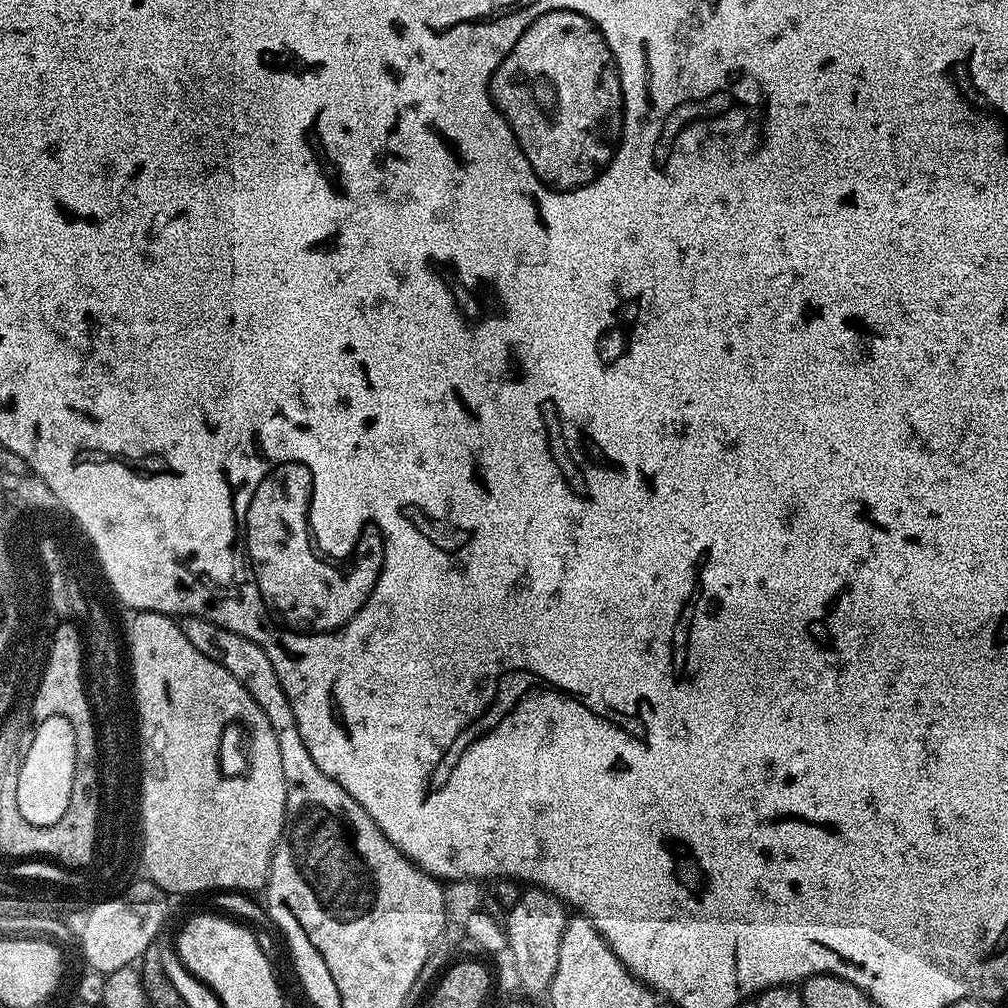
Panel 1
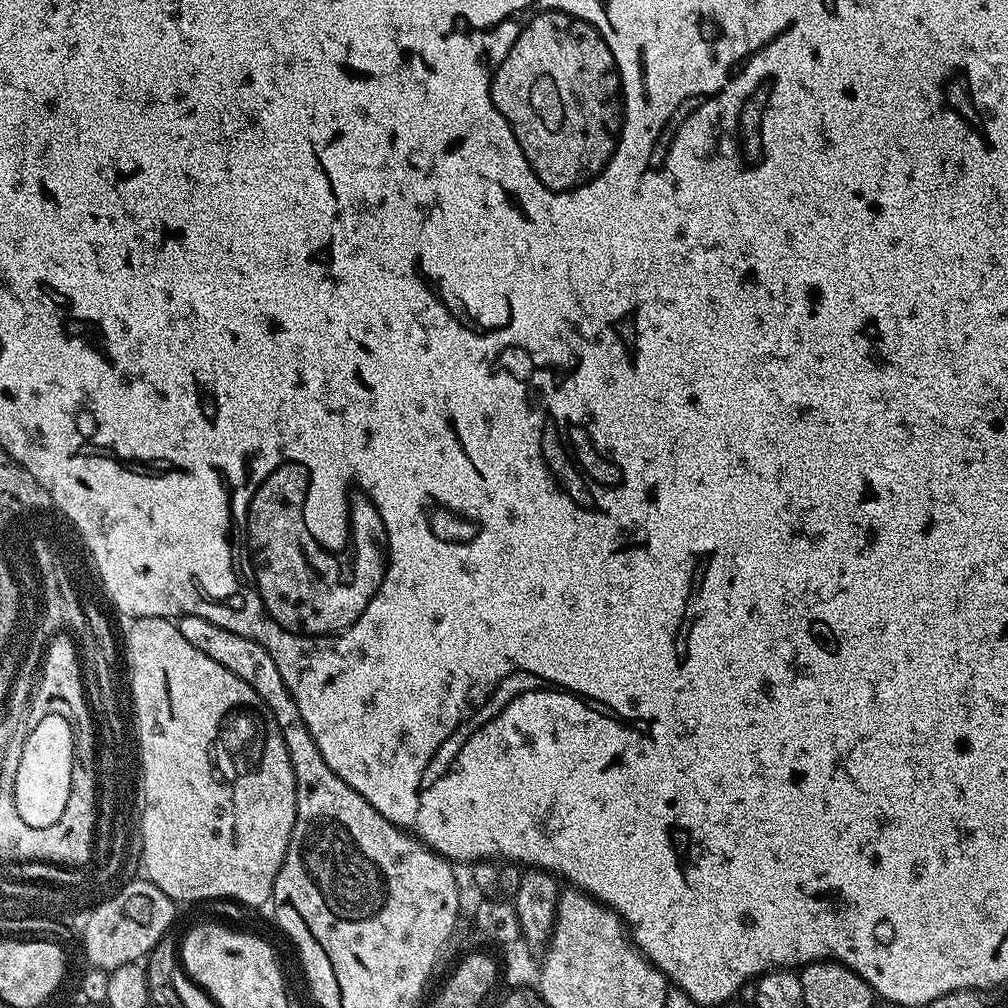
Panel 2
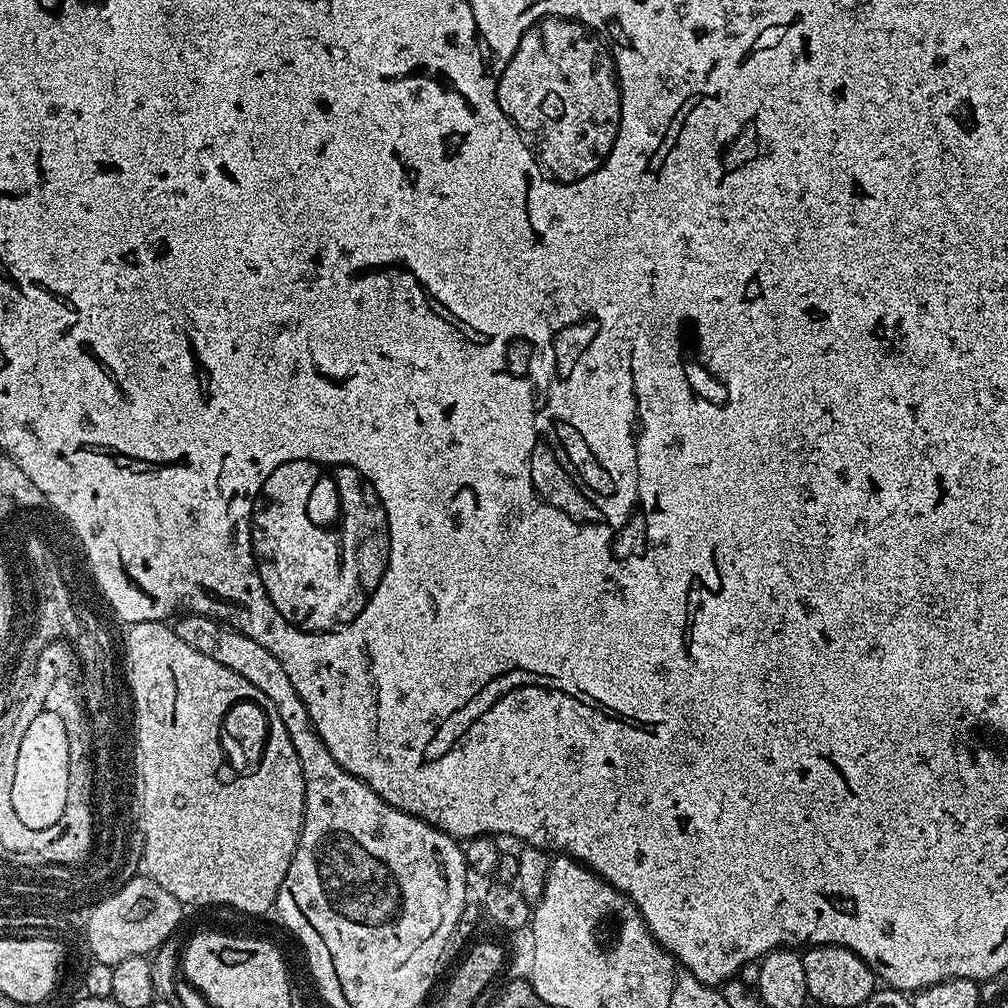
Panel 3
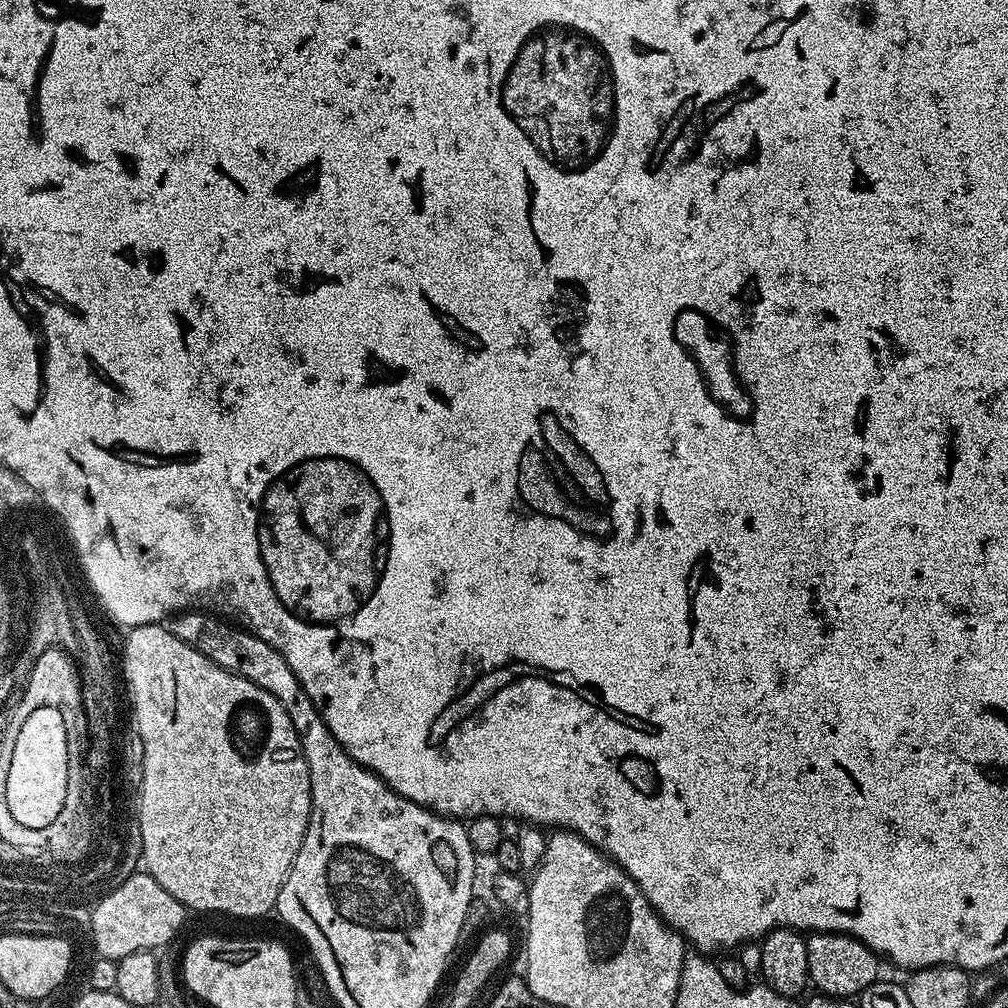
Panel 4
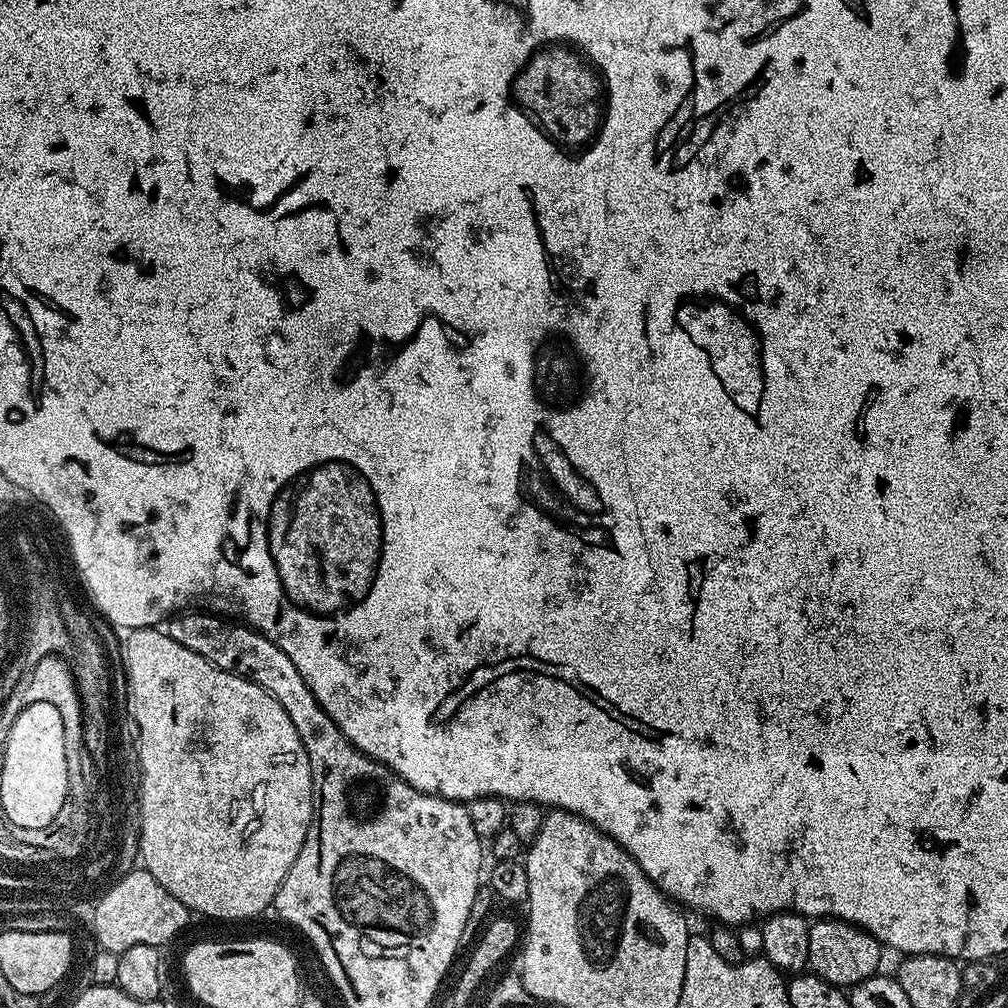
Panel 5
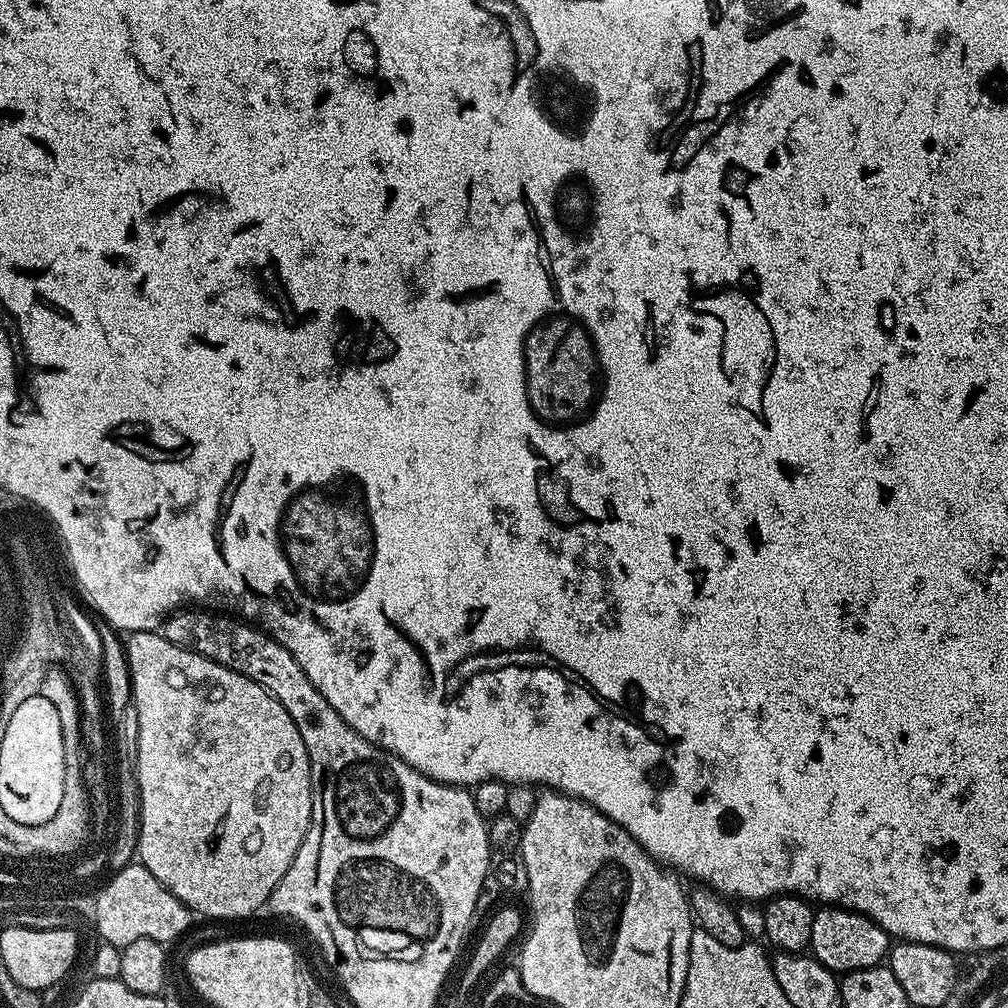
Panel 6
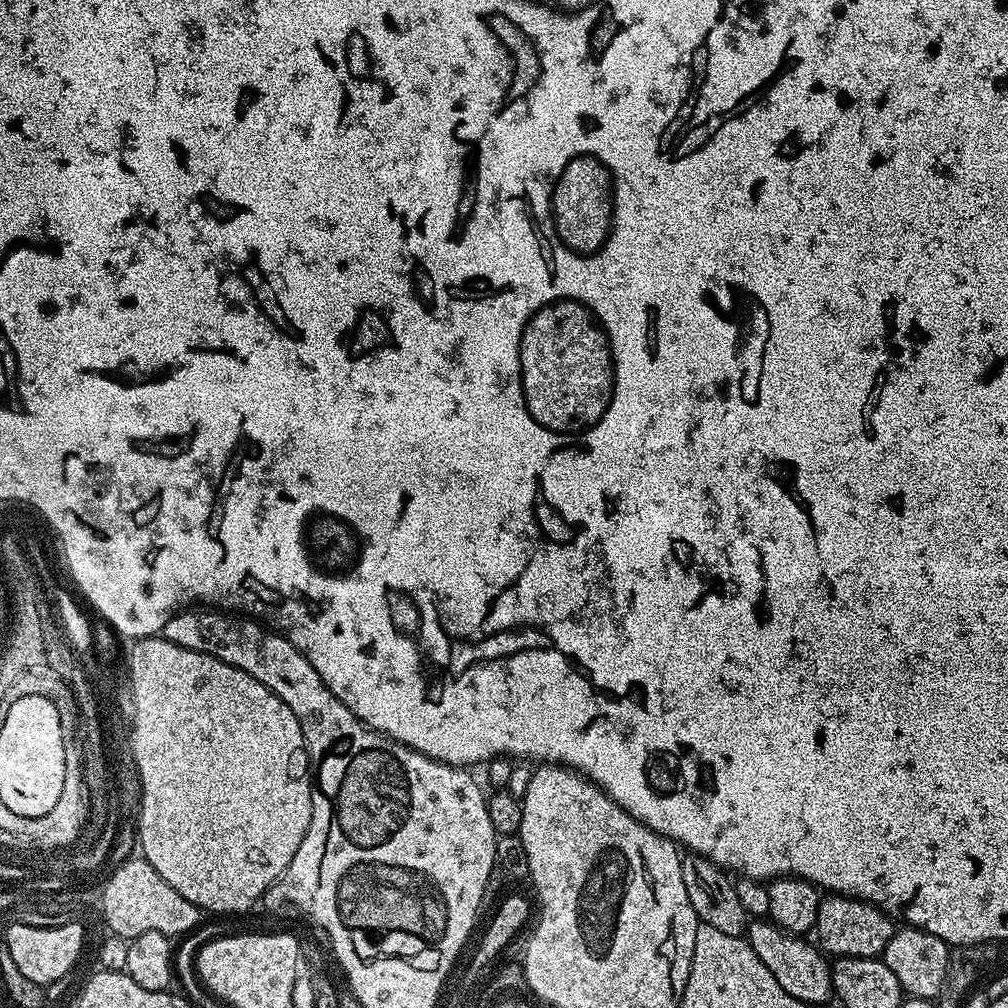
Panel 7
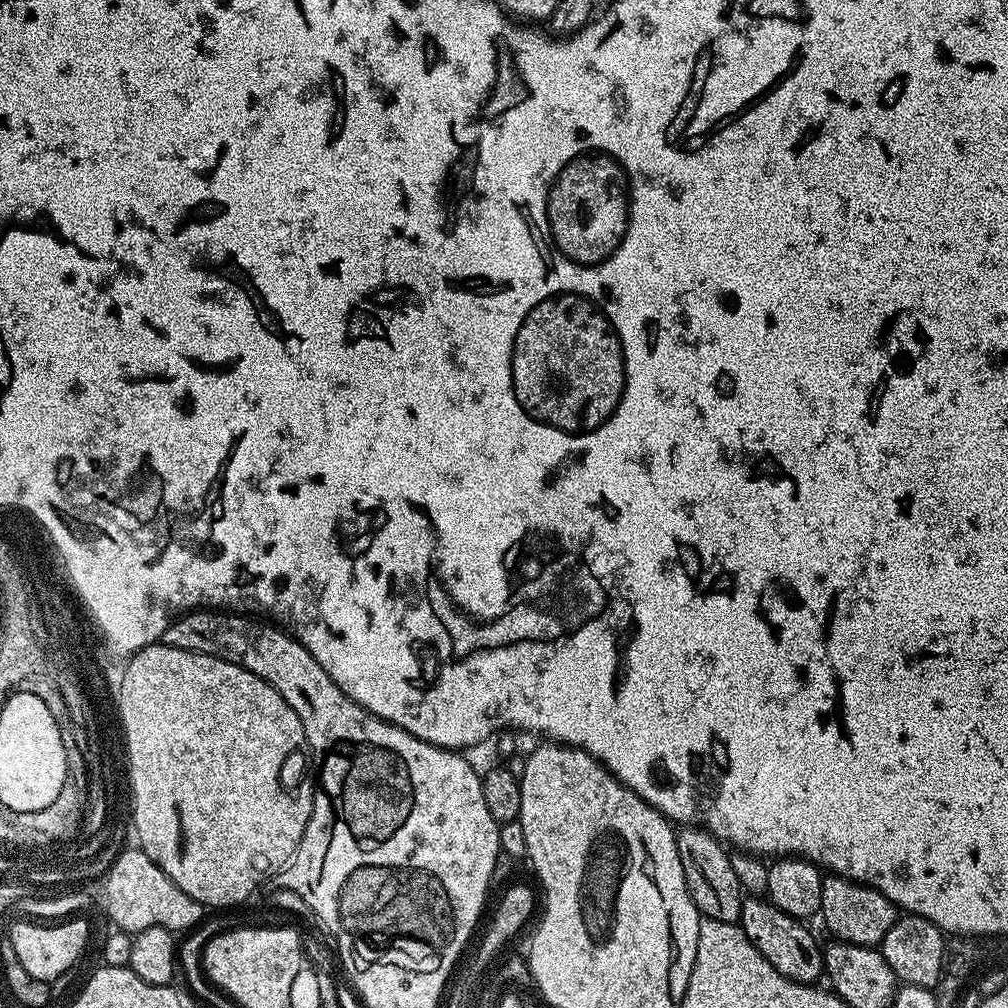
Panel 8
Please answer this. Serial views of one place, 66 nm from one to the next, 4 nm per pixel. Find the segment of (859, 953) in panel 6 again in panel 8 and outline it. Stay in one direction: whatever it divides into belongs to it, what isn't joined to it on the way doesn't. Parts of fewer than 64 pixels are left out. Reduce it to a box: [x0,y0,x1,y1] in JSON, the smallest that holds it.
[819,874,898,948]

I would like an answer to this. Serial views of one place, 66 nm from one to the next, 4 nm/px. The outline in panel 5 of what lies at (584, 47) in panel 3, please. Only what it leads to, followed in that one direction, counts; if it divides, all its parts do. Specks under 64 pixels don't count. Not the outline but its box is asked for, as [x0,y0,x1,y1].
[514,46,606,149]

